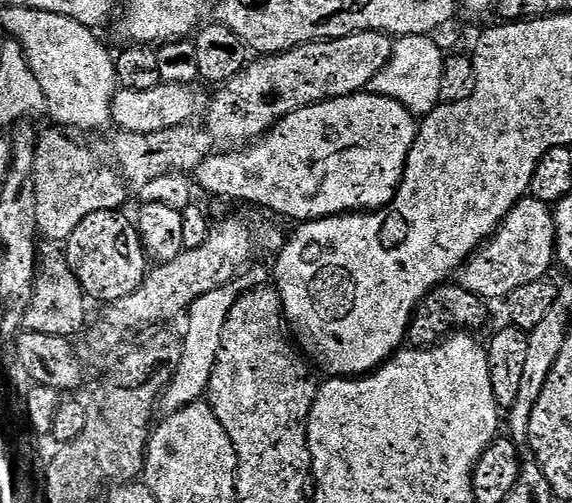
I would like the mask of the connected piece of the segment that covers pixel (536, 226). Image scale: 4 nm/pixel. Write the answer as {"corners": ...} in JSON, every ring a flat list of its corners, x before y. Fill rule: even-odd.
{"corners":[[528,194,516,202,500,222,498,231,469,258,462,270,462,284,485,301,501,301,523,284,541,281,555,260,553,213,549,205]]}

